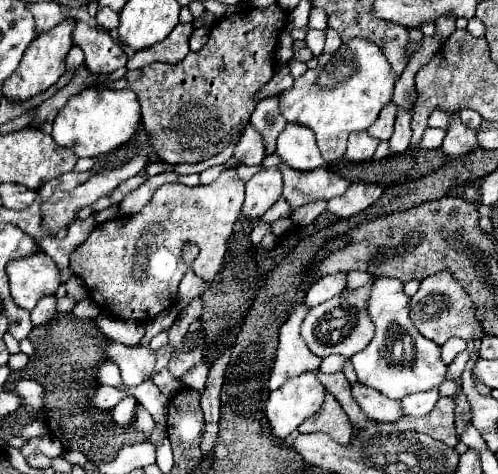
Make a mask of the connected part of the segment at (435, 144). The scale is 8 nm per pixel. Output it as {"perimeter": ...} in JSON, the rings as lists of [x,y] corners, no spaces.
{"perimeter":[[[428,127],[422,135],[422,141],[420,141],[420,147],[422,149],[440,149],[442,145],[442,139],[444,139],[444,129],[432,129]]]}

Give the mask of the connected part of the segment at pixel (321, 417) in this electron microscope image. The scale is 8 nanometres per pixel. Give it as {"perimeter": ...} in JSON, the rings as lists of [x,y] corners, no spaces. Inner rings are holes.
{"perimeter":[[[326,393],[326,401],[324,407],[312,415],[312,419],[306,419],[300,427],[300,433],[314,433],[314,431],[322,431],[328,433],[334,441],[338,441],[340,445],[348,445],[352,439],[352,431],[354,427],[348,421],[348,415],[344,413],[344,409],[340,407],[340,403]]]}

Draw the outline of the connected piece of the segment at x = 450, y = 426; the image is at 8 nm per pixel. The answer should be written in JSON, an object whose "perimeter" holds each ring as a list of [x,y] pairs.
{"perimeter":[[[440,397],[434,411],[428,413],[428,417],[404,417],[396,423],[398,431],[420,431],[430,435],[432,439],[438,439],[449,447],[455,447],[459,438],[455,430],[454,417],[455,402],[452,397]]]}

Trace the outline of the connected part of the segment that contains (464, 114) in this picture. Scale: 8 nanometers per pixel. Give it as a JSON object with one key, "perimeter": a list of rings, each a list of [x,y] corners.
{"perimeter":[[[462,109],[458,115],[460,115],[460,121],[462,121],[466,127],[470,127],[470,129],[478,129],[480,123],[482,123],[480,113],[476,113],[476,111],[472,111],[472,109]]]}

